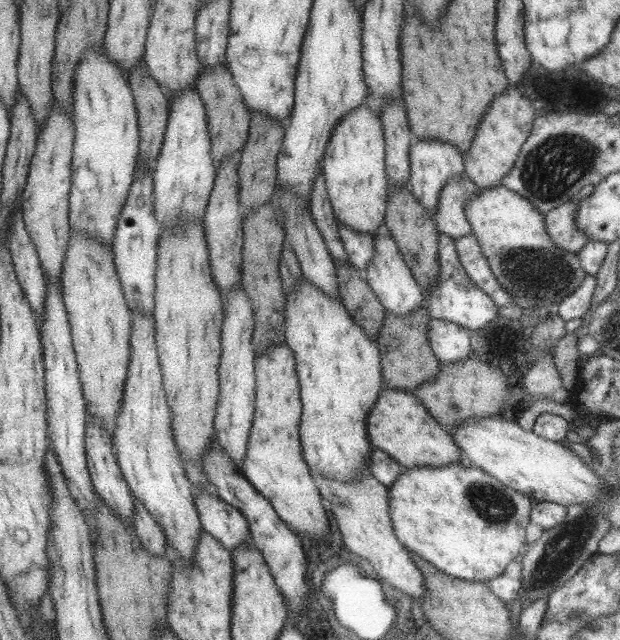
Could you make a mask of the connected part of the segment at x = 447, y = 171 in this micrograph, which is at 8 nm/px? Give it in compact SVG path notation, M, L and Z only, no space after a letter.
M413 138L411 146L409 146L409 180L408 187L417 202L433 215L437 208L437 196L441 193L441 188L445 186L449 178L455 178L463 172L463 159L461 152L449 144L433 138L433 140L419 140Z

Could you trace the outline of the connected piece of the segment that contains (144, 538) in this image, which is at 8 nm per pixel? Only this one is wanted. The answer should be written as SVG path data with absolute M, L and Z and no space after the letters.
M133 498L132 525L133 532L138 537L141 546L159 558L165 558L164 533L159 529L157 522L151 518L145 506L137 501L137 498Z

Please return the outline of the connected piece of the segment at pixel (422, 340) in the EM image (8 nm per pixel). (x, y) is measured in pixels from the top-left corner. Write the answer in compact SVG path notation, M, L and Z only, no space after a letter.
M424 307L415 308L409 314L397 318L385 310L385 318L381 322L379 334L375 338L375 344L379 350L381 361L381 376L384 386L389 389L412 392L423 382L429 382L431 378L437 376L439 371L438 358L433 355L429 341L427 341L427 322L430 316Z

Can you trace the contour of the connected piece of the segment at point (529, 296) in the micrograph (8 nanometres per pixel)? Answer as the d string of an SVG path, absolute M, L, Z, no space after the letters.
M501 184L479 189L465 202L463 211L493 277L511 297L511 304L524 311L558 305L585 278L577 255L553 245L545 233L544 213Z

